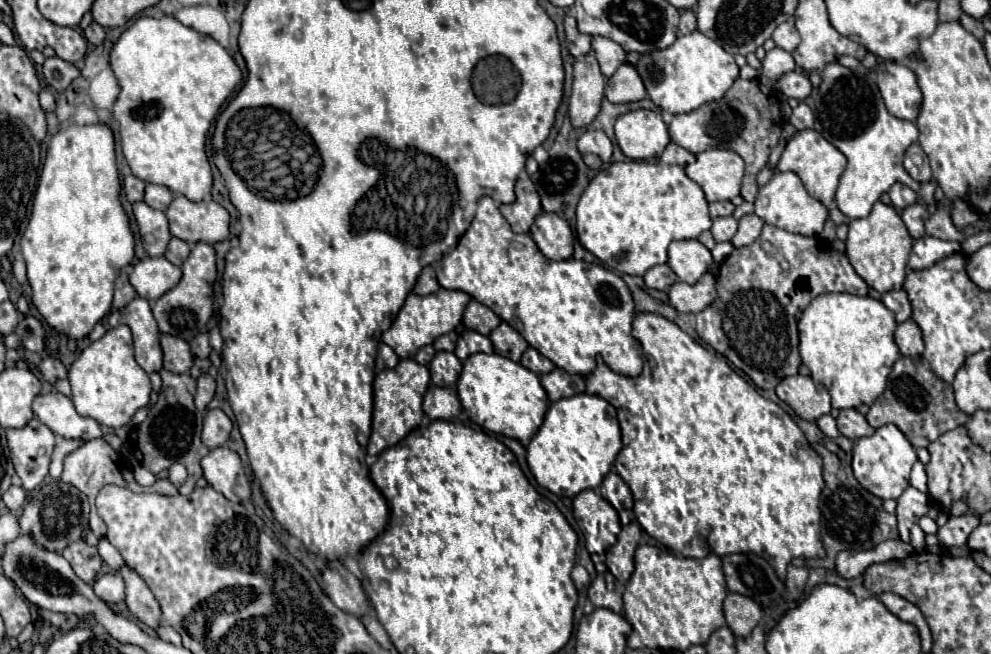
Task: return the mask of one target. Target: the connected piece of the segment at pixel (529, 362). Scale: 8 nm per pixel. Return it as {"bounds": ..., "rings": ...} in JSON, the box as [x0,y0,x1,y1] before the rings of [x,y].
{"bounds":[521,348,555,374],"rings":[[[527,348],[523,352],[521,364],[525,368],[529,368],[531,372],[535,372],[535,374],[547,374],[547,372],[551,372],[555,368],[555,364],[549,358],[545,358],[543,354],[539,354],[535,348]]]}

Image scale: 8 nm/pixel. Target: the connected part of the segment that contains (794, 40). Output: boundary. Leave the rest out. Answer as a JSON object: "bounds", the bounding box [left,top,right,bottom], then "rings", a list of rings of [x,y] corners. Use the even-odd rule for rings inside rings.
{"bounds":[773,20,801,52],"rings":[[[791,20],[779,24],[779,26],[775,28],[775,32],[773,32],[773,42],[775,42],[779,48],[783,48],[783,50],[793,52],[793,50],[799,46],[799,42],[801,42],[795,24],[793,24]]]}

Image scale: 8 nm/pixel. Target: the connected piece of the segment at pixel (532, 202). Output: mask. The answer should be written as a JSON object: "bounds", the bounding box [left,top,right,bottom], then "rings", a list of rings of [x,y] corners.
{"bounds":[501,174,541,232],"rings":[[[523,174],[517,178],[515,194],[517,194],[517,200],[513,204],[501,206],[501,214],[511,224],[513,232],[529,232],[535,216],[541,212],[541,202],[529,176]]]}

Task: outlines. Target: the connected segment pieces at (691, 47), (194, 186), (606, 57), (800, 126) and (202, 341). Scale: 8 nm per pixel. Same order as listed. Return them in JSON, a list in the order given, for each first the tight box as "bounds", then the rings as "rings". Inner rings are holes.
[{"bounds":[635,30,739,114],"rings":[[[699,30],[687,36],[677,36],[677,40],[665,50],[643,54],[635,68],[645,82],[649,98],[661,110],[671,114],[693,112],[705,102],[721,100],[731,84],[739,78],[739,66],[735,64],[733,56]]]},{"bounds":[111,16,243,201],"rings":[[[141,16],[131,28],[121,34],[117,44],[113,46],[111,68],[121,86],[113,116],[119,120],[121,148],[133,174],[145,182],[167,186],[173,194],[183,194],[191,201],[204,200],[213,186],[211,164],[205,152],[207,132],[223,102],[243,80],[235,60],[211,36],[199,34],[197,30],[183,26],[175,16]]]},{"bounds":[593,36,627,78],"rings":[[[595,36],[593,38],[593,50],[595,50],[595,58],[597,58],[605,78],[611,78],[617,72],[617,68],[621,64],[625,64],[625,56],[627,56],[625,50],[609,38]]]},{"bounds":[791,102,813,130],"rings":[[[799,102],[799,106],[793,110],[791,114],[791,124],[797,130],[805,130],[805,128],[813,128],[813,112],[805,102]]]},{"bounds":[191,332,211,358],"rings":[[[207,332],[197,334],[197,336],[191,340],[191,348],[193,348],[193,354],[195,354],[197,358],[207,358],[209,352],[211,352],[211,346],[209,346],[209,334],[207,334]]]}]

